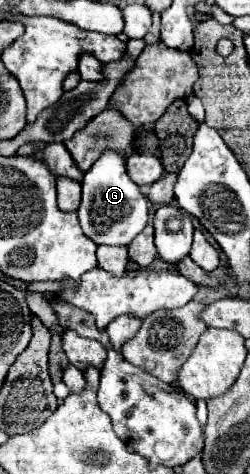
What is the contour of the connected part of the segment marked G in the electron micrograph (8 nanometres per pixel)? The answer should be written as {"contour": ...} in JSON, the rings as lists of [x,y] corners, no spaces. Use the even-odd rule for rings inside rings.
{"contour":[[[105,150],[83,176],[83,200],[77,210],[81,228],[95,244],[127,246],[147,226],[147,198],[125,170],[125,156],[117,150]]]}

